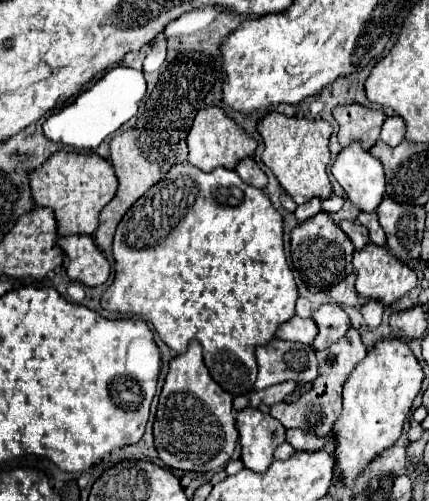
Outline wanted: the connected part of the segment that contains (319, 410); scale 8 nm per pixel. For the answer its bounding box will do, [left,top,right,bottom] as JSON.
[270,328,366,436]

